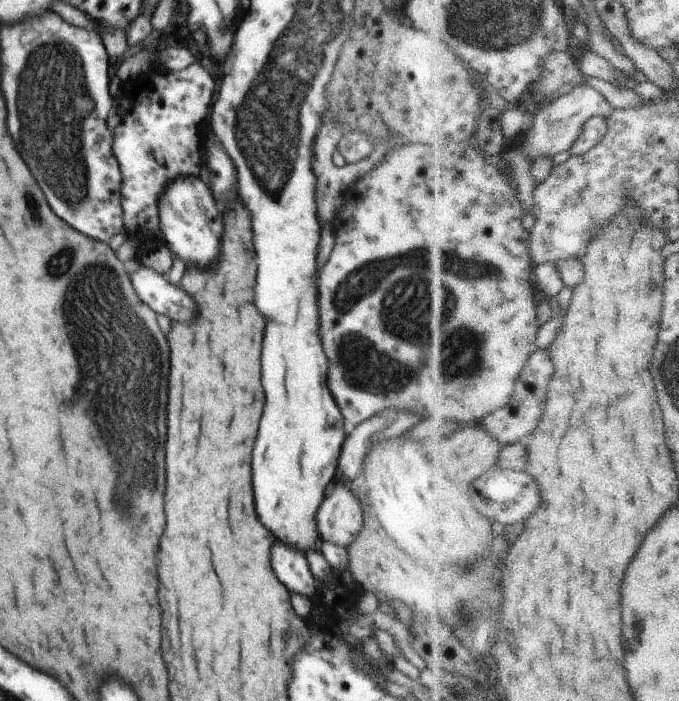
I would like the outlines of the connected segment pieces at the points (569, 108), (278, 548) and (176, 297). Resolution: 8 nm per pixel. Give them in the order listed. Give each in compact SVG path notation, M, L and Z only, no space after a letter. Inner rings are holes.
M586 84L573 86L563 91L546 108L537 115L534 126L526 133L526 138L521 147L526 156L531 160L538 160L542 156L554 158L562 152L572 150L578 138L581 137L586 123L592 117L606 117L609 119L615 113L615 108L593 87Z
M274 544L270 562L278 580L290 592L312 600L318 590L318 581L310 570L306 554L284 544Z
M140 265L139 269L136 269L130 277L136 294L142 299L142 302L148 303L154 312L166 314L172 320L174 318L176 320L190 320L194 316L196 306L194 306L192 298L188 298L184 292L180 292L180 288L171 284L167 276L161 275L149 266Z

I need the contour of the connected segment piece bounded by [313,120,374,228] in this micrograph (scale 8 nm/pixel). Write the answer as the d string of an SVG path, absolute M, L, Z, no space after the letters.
M327 120L324 126L318 130L313 142L313 171L317 176L317 185L315 186L315 201L318 202L317 219L319 224L326 225L327 222L333 222L338 216L338 210L342 207L342 192L347 186L352 186L356 180L361 180L374 166L374 159L368 158L357 163L346 163L344 166L337 166L332 161L332 154L337 149L337 142L343 137L345 130L341 126L334 124L333 120Z

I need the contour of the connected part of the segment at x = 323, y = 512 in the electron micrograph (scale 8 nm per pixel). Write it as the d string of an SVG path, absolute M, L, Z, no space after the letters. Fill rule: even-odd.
M335 480L316 511L317 532L326 542L347 547L363 525L362 505L349 483Z

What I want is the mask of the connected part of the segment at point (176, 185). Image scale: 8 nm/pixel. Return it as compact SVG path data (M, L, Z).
M182 175L173 178L158 199L159 230L162 241L172 253L179 256L188 266L210 266L220 256L222 238L222 214L212 198L212 192L199 175Z

